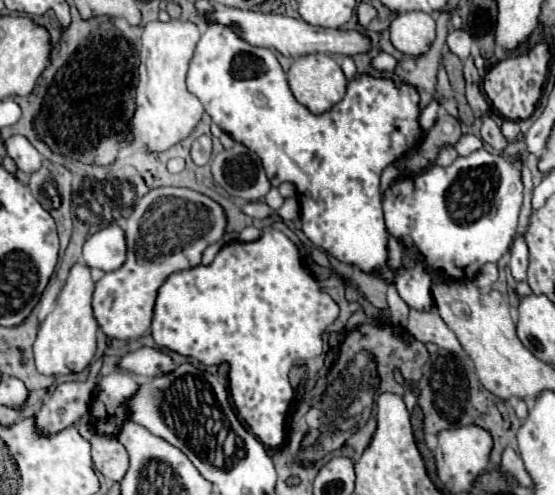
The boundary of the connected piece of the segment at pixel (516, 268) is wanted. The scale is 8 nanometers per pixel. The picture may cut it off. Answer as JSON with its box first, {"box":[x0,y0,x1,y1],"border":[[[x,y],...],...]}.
{"box":[510,237,528,281],"border":[[[518,237],[512,247],[512,257],[510,257],[510,269],[512,277],[516,281],[526,281],[526,269],[528,269],[528,247],[524,243],[524,237]]]}

